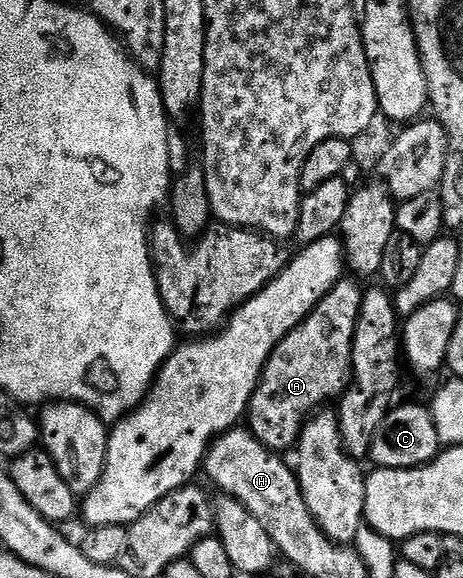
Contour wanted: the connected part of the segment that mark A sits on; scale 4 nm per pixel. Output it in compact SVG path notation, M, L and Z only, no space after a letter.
M342 278L336 286L315 307L313 312L295 330L291 330L278 342L277 349L269 356L261 372L261 381L249 400L247 427L263 446L273 452L285 454L301 437L306 420L318 411L328 400L336 401L349 387L353 374L353 339L355 326L361 309L362 285L353 278Z

